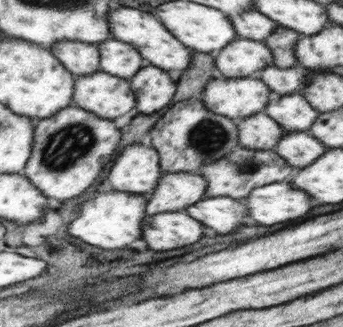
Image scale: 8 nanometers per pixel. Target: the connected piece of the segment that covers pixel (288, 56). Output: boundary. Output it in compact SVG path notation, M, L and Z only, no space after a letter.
M278 27L263 41L272 51L275 57L274 66L277 68L291 68L297 64L294 53L296 42L300 39L301 34L291 28Z

